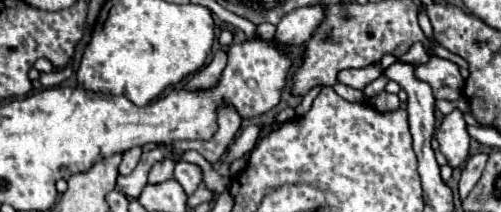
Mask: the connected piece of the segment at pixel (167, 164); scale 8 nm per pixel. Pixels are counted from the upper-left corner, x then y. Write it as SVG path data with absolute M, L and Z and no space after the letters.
M166 157L166 159L158 161L158 163L152 167L152 171L150 171L150 175L148 175L148 181L150 181L150 183L162 183L162 181L170 179L172 175L174 175L174 161Z

